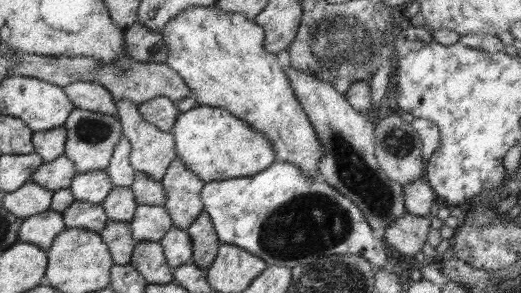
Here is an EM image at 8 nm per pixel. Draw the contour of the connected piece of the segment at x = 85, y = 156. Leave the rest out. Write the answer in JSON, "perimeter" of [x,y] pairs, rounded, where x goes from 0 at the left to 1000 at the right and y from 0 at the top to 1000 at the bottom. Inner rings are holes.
{"perimeter":[[[142,369],[132,386],[123,433],[129,461],[123,532],[140,553],[148,590],[203,577],[213,539],[217,539],[221,498],[238,468],[234,423],[225,396],[209,396],[207,389],[150,369]]]}

